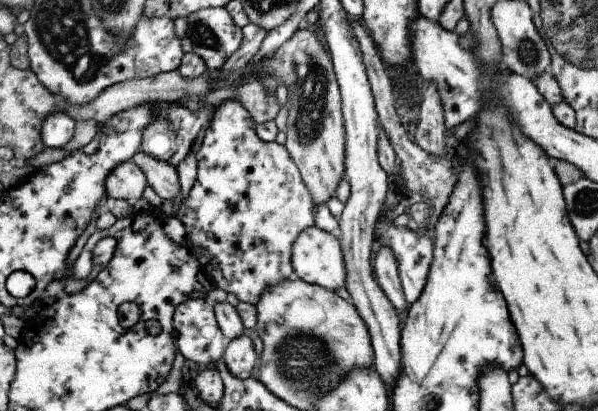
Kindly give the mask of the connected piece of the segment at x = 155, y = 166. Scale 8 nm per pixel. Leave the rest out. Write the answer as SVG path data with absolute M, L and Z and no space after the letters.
M140 150L133 155L132 161L143 171L148 186L163 200L175 200L181 194L179 175L169 163L153 158Z

